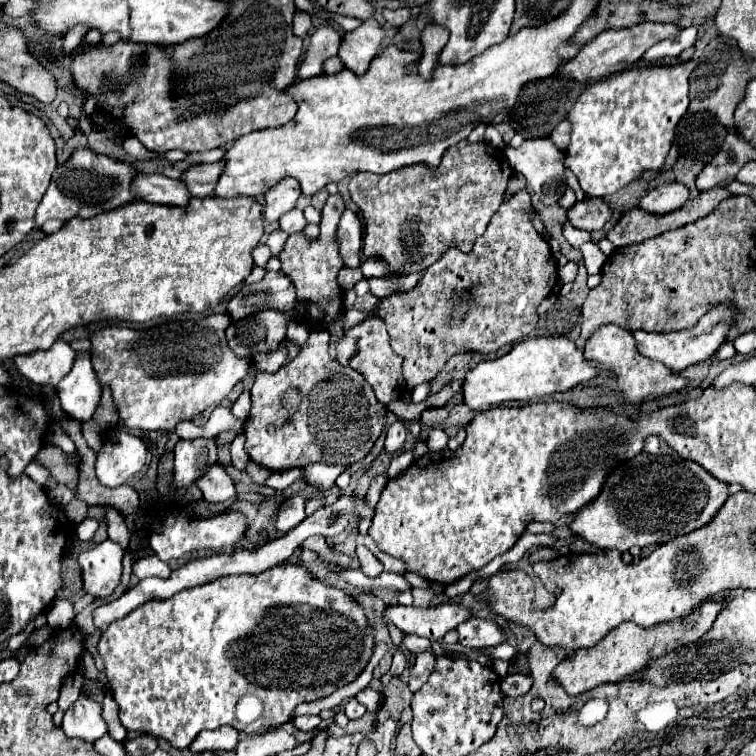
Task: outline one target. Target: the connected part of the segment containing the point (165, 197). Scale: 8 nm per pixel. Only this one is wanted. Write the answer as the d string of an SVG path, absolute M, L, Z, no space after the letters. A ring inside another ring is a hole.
M141 174L135 178L133 188L141 200L153 204L157 202L185 208L193 198L183 180L173 180L163 174Z

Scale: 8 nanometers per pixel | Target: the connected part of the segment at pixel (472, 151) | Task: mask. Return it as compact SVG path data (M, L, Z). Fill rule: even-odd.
M461 140L459 144L451 146L447 156L443 156L443 164L435 172L415 164L415 168L399 168L383 176L371 172L355 174L349 180L349 192L365 218L363 254L367 258L375 256L389 262L397 274L423 272L449 248L455 248L459 242L475 242L487 230L489 220L503 202L509 176L511 168L503 156L503 150L493 148L487 142L469 140Z

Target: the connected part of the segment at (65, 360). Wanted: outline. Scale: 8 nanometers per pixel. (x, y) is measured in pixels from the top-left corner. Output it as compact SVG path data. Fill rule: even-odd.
M57 340L49 350L15 356L17 370L31 382L41 386L57 386L75 362L75 350L65 342Z

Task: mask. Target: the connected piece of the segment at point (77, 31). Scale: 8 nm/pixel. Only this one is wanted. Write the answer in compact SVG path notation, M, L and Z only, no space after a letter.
M83 24L71 28L71 30L65 34L65 38L63 38L63 52L65 52L65 54L71 54L71 52L81 44L81 40L83 40L85 34L87 34L87 28L85 28Z

